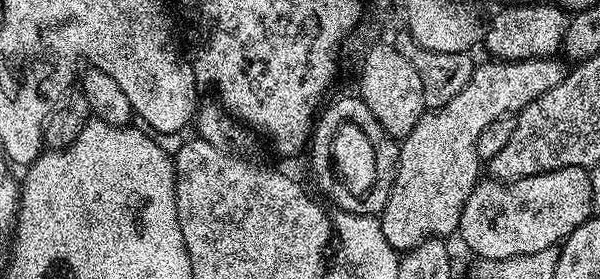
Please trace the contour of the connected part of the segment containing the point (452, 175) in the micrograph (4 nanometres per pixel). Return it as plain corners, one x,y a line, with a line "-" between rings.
560,57
532,58
531,60
519,60
518,62
503,62
500,60
478,61
471,72
471,80
463,84
463,92
447,100
447,104
426,109
421,115
419,124
411,128
411,132
400,143
397,155
397,175
393,181
391,192
387,196
387,204
380,212
383,236
387,236
387,244
398,252
413,250
420,242
428,238
456,235
457,225
463,212
463,204
467,202
467,196
477,186
479,175
483,170
483,160
477,154
479,136
486,130
487,124
499,120
504,114
518,115
527,104
539,100
543,92
551,92
563,84
567,73
567,66

